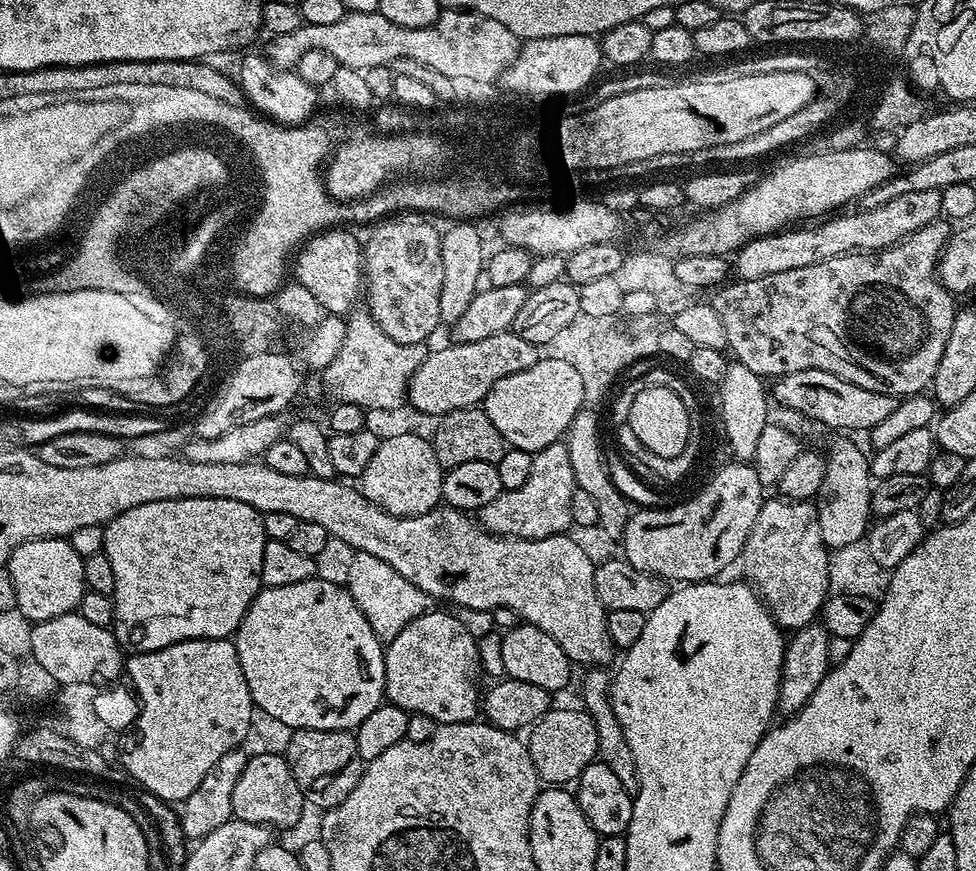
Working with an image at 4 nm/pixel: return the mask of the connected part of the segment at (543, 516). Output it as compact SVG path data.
M557 442L535 453L526 482L514 490L500 492L494 502L480 508L478 519L493 536L516 536L519 540L559 536L573 527L570 501L576 488L574 466L570 466L570 450L567 443Z

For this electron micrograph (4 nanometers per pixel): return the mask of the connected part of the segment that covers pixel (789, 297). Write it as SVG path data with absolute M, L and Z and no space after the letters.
M941 218L922 226L905 240L894 246L883 248L880 252L850 252L847 256L830 258L826 262L814 262L814 266L801 266L798 270L782 270L782 274L766 274L766 278L733 279L725 282L711 293L710 303L718 310L718 318L722 318L722 327L728 339L727 351L733 352L735 359L742 366L754 370L761 378L779 378L786 374L794 374L798 370L826 370L830 374L838 374L846 382L854 382L854 386L866 386L866 390L878 390L882 394L890 394L897 398L921 395L931 385L934 370L938 370L938 362L942 359L942 350L946 350L946 338L950 338L950 326L954 326L954 318L958 311L953 293L942 286L938 275L940 254L944 251L950 235L950 224Z

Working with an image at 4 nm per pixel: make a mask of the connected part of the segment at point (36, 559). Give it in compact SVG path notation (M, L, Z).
M45 538L22 542L7 562L8 573L14 580L15 609L31 622L58 618L79 609L80 599L86 591L82 566L84 557L64 538Z

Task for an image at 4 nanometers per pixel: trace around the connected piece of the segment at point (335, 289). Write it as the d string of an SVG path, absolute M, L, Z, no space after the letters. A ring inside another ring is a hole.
M331 227L327 231L316 233L295 253L294 272L296 268L295 283L301 284L310 290L311 294L317 298L325 313L347 317L357 306L356 299L361 299L362 285L366 276L364 271L364 249L362 240L359 240L352 232L347 232L347 227Z

